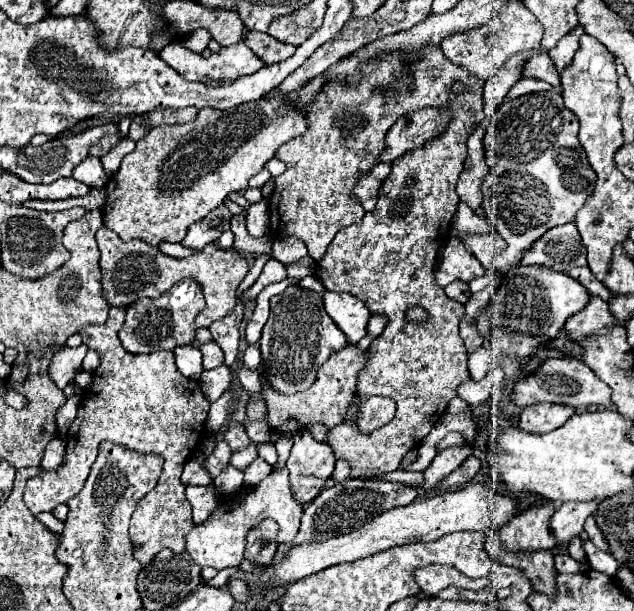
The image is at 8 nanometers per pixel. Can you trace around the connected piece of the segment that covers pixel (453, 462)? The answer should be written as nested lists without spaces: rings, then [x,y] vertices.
[[[452,446],[436,454],[432,464],[424,470],[424,492],[432,492],[448,474],[452,474],[456,468],[462,466],[462,462],[472,456],[472,448],[466,446]]]

